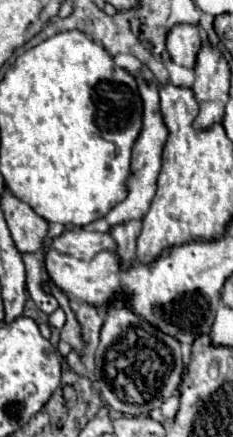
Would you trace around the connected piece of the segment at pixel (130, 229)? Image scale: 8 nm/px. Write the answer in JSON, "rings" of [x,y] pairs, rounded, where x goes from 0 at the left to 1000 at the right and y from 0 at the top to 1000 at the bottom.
{"rings":[[[605,503],[519,508],[519,513],[485,517],[485,526],[468,535],[502,549],[502,581],[519,586],[528,609],[554,609],[571,600],[571,590],[588,590],[579,558],[588,558],[588,540],[605,535]]]}

